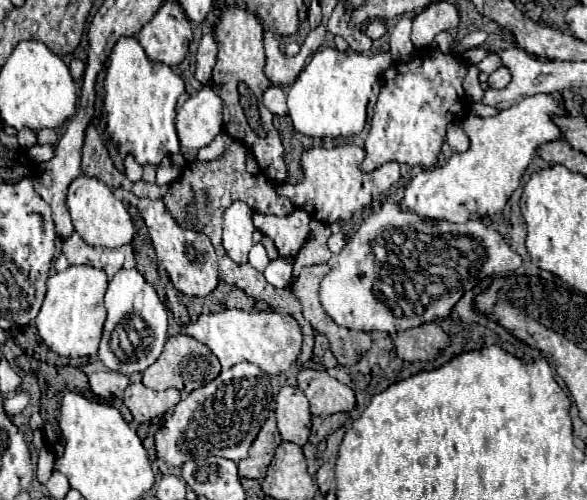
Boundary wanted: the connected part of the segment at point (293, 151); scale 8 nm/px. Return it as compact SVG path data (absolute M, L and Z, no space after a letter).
M275 117L273 119L275 129L281 135L283 147L285 147L285 163L287 163L287 183L299 183L303 179L303 171L301 171L301 153L305 149L309 149L309 143L313 143L313 139L301 135L299 131L295 131L291 119L285 117Z

